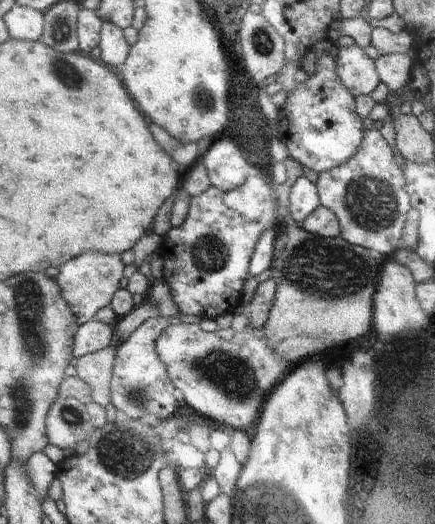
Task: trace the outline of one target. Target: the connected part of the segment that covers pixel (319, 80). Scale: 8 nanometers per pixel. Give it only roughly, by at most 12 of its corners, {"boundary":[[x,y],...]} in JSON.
{"boundary":[[336,60],[279,108],[290,156],[319,175],[366,134]]}

